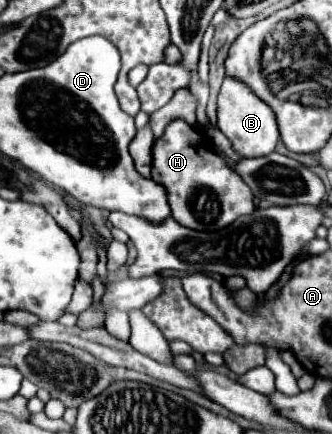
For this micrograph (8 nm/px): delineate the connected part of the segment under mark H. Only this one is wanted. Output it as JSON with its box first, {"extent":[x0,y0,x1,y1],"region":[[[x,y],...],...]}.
{"extent":[151,119,255,231],"region":[[[173,119],[173,123],[169,123],[165,127],[163,137],[157,139],[157,143],[153,145],[153,169],[151,169],[151,173],[153,173],[151,175],[153,181],[163,185],[165,191],[167,191],[171,217],[175,221],[179,221],[181,225],[189,227],[189,229],[195,229],[195,231],[217,231],[217,229],[223,229],[223,227],[231,225],[237,217],[255,211],[251,189],[241,181],[241,177],[237,173],[233,173],[211,151],[211,147],[203,139],[203,135],[199,131],[191,129],[191,125],[185,123],[183,119]]]}

